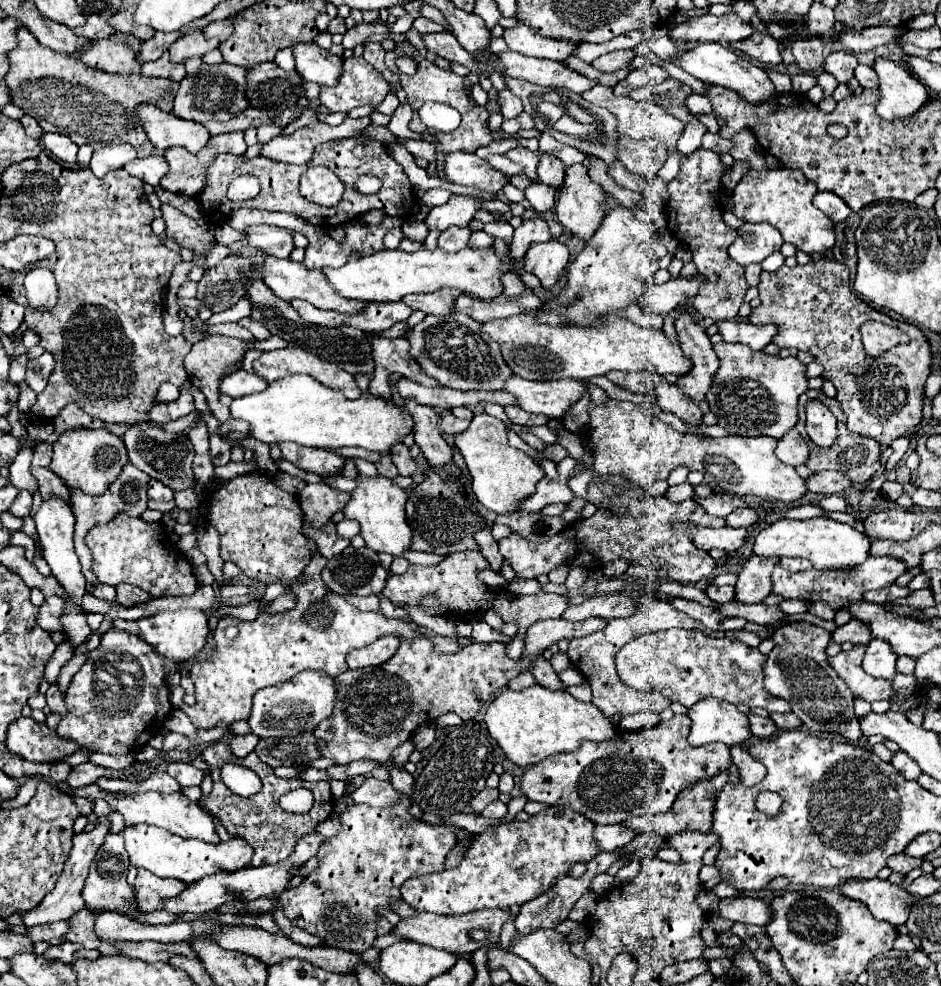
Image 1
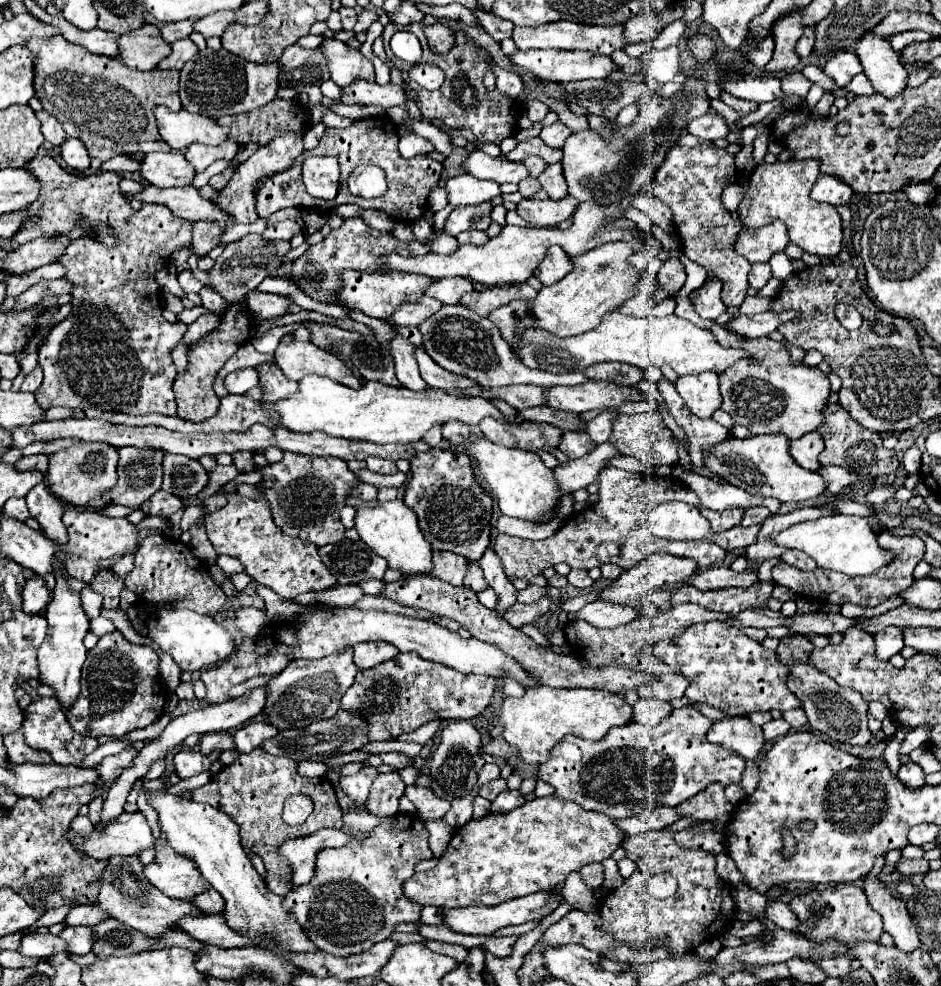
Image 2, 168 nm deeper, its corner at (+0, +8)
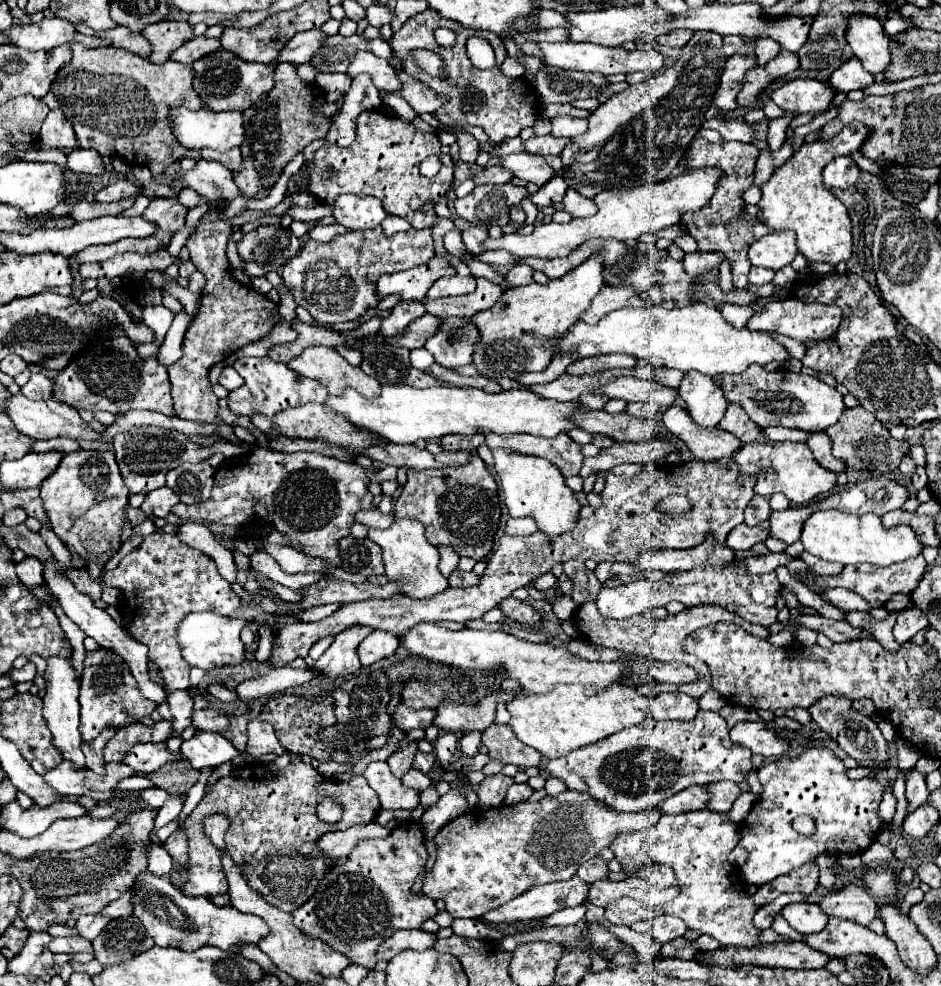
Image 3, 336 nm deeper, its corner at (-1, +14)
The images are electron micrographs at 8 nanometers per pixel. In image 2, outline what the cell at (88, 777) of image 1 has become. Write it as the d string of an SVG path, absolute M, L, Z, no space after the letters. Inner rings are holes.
M126 748L122 750L120 754L114 754L114 756L106 756L98 766L94 766L94 770L98 772L100 780L104 782L112 782L116 780L124 768L128 768L132 764L132 758L138 754L136 748Z

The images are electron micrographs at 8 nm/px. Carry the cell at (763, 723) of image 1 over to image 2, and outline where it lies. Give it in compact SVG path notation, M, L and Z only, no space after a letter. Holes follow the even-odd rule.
M778 718L778 720L770 720L762 726L764 730L764 738L766 740L774 740L774 738L780 738L784 736L788 730L790 730L790 724L784 720L784 718Z

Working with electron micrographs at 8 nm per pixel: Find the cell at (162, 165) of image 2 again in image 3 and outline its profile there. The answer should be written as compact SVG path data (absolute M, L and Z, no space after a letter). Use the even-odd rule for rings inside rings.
M199 160L197 168L187 172L177 170L175 176L183 186L197 190L207 200L231 200L241 194L235 186L233 174L221 162Z

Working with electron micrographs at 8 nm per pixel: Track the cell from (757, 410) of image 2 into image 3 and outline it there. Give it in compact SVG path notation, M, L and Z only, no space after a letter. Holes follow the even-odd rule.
M749 366L741 374L723 374L723 392L725 392L725 398L729 402L741 404L745 408L745 412L749 414L749 418L753 422L757 422L759 426L763 426L763 428L767 428L767 426L785 426L785 428L797 428L797 430L805 430L805 432L823 432L839 420L843 410L847 410L847 406L843 404L843 394L837 392L833 386L825 384L823 380L811 378L807 374L767 372L761 366Z

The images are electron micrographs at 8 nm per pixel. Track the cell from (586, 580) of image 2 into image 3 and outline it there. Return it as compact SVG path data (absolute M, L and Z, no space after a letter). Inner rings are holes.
M569 560L569 562L563 562L563 574L567 574L573 582L573 594L571 598L577 602L577 604L583 604L583 602L589 602L589 600L595 600L599 590L603 588L603 584L597 580L597 576L585 568L583 562L579 560Z

